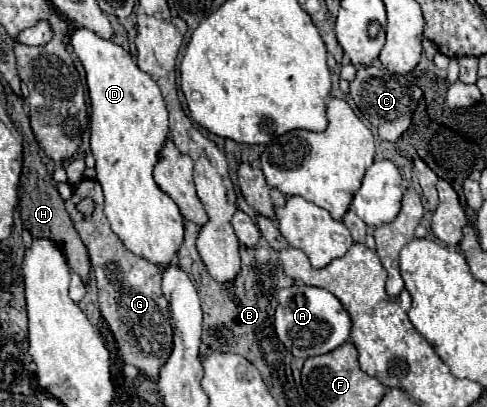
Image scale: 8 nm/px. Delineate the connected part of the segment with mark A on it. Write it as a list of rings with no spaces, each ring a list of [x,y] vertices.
[[[297,282],[291,288],[283,288],[277,292],[275,332],[293,356],[309,358],[327,354],[347,342],[351,334],[351,318],[329,290]]]

